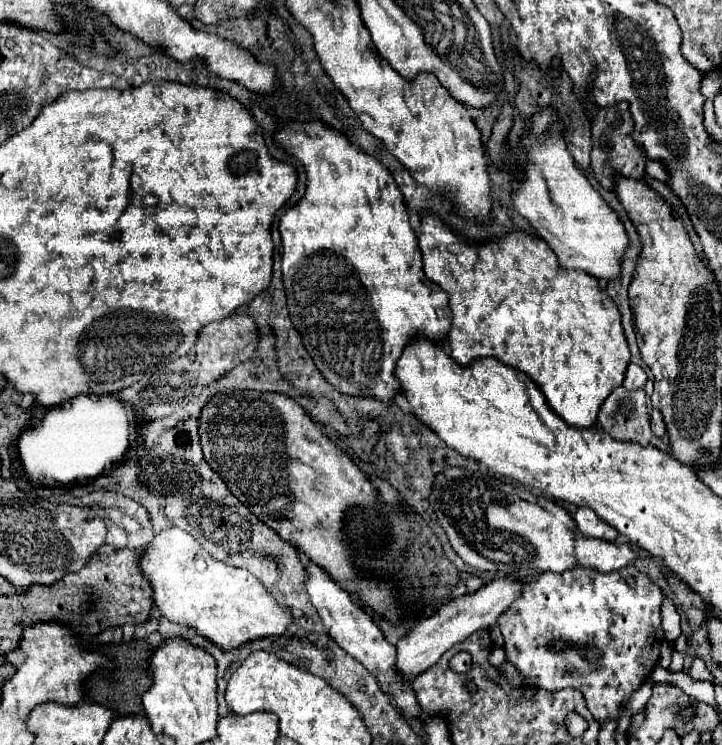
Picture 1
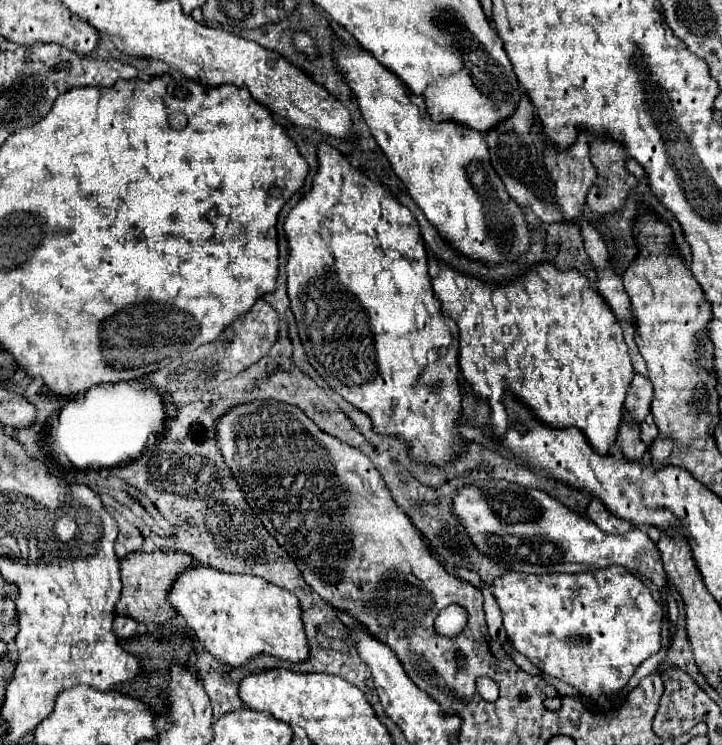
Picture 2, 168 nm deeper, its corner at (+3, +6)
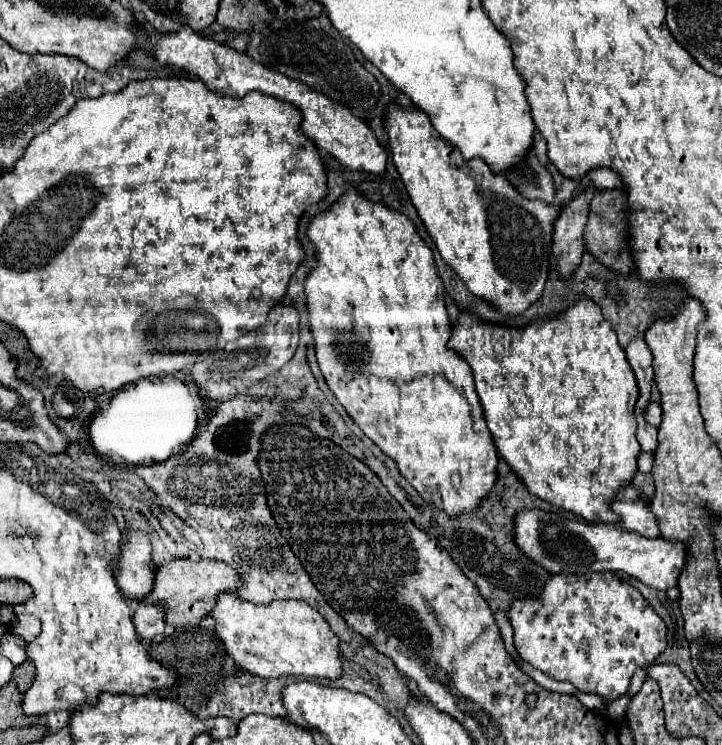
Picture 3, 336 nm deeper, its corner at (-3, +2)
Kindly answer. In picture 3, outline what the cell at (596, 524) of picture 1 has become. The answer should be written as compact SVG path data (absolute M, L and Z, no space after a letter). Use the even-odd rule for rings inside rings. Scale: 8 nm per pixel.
M614 501L612 503L612 511L618 515L618 523L616 527L622 527L626 531L634 531L640 533L644 537L658 537L658 521L652 515L652 511L648 507L644 507L640 501L634 503L622 503L622 501Z

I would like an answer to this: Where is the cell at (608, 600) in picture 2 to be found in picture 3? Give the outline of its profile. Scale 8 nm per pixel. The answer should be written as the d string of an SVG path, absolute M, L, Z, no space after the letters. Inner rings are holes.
M612 571L590 575L552 575L540 595L530 599L514 599L508 619L514 629L514 647L518 655L546 675L568 681L584 693L596 693L608 701L618 699L630 687L636 669L648 667L666 649L666 623L628 581Z

